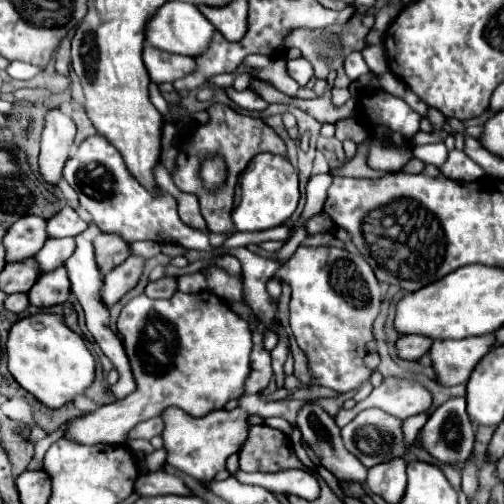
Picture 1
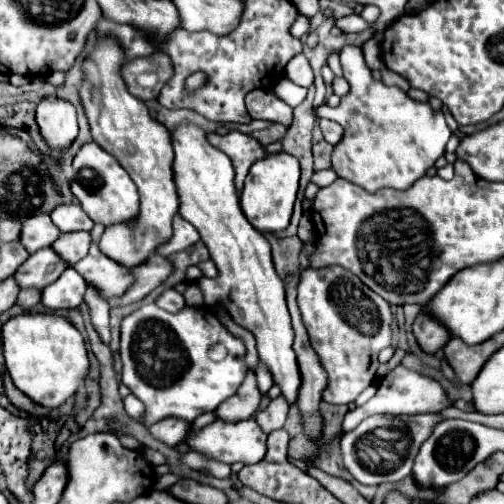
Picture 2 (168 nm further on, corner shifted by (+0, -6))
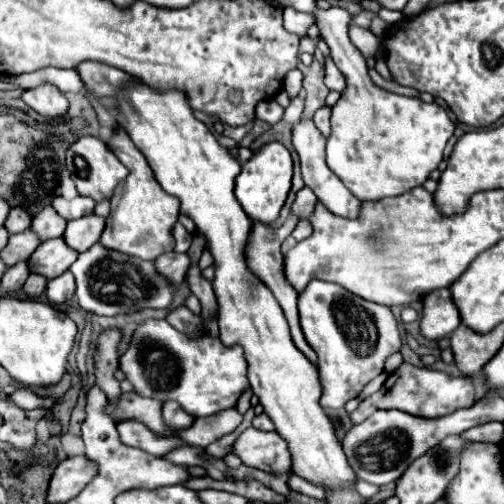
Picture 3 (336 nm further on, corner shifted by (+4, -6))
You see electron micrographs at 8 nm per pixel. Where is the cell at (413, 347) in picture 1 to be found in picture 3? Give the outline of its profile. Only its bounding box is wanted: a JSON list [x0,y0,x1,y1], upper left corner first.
[419,288,459,340]

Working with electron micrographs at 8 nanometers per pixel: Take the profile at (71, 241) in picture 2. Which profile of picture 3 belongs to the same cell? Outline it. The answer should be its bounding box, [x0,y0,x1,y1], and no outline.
[63,214,105,252]

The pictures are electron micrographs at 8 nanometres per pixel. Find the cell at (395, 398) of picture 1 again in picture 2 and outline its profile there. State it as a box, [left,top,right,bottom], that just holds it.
[343,364,453,432]

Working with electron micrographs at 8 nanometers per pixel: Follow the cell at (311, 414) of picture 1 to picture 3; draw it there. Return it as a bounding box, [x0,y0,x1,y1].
[247,214,317,364]

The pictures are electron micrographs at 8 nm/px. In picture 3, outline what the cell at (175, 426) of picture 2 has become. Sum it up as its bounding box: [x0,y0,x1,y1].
[163,402,195,432]

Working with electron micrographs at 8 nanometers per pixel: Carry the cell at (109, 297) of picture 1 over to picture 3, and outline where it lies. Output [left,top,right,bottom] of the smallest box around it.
[155,252,189,284]

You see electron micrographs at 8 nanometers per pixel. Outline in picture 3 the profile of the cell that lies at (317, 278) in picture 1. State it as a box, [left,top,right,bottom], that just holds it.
[299,280,401,408]

